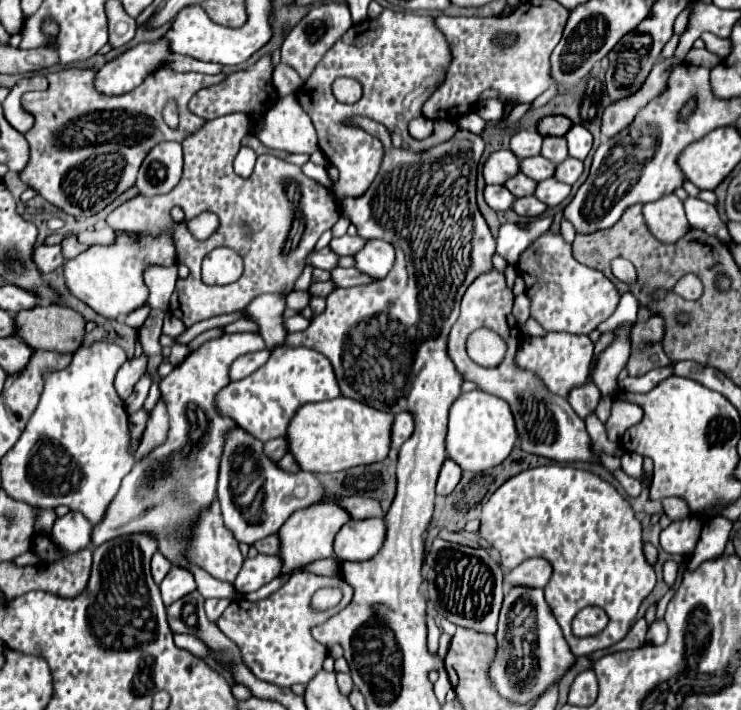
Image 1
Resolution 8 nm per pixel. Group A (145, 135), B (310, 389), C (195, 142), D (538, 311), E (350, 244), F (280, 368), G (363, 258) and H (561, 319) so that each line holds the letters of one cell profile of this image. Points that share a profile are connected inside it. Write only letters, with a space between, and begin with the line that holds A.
A
B F
C
D H
E
G

